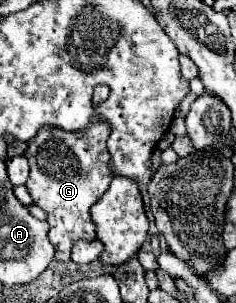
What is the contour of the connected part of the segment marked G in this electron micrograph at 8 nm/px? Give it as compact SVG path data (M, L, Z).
M99 115L91 117L91 123L83 131L59 131L55 127L43 127L35 139L27 141L25 157L29 161L29 181L27 189L31 197L35 199L35 205L39 205L47 213L47 223L49 223L49 241L55 245L55 259L59 261L69 261L71 259L71 247L77 239L95 239L95 225L91 223L91 205L107 191L113 175L109 171L109 151L107 151L107 139L109 139L109 123L105 119L99 119Z

